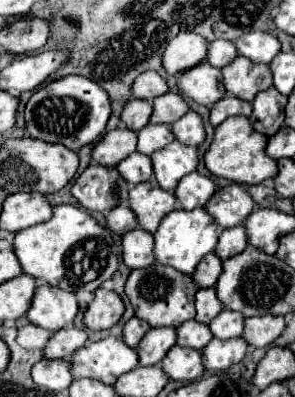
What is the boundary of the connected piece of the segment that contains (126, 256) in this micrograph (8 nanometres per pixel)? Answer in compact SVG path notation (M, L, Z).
M134 229L122 237L122 259L130 269L150 267L156 261L154 237L144 229Z

